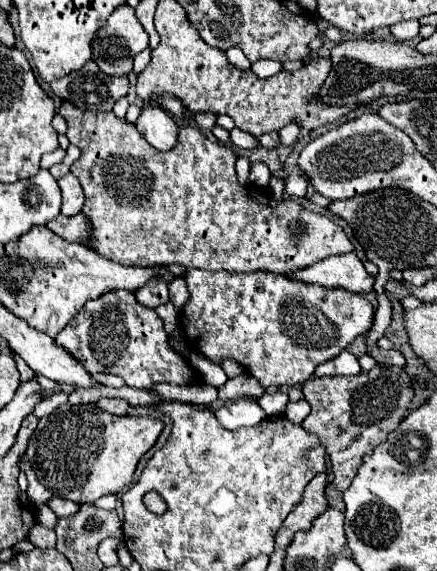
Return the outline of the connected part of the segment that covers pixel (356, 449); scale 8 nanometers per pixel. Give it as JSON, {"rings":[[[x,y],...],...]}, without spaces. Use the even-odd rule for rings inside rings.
{"rings":[[[376,365],[374,369],[362,371],[354,377],[316,377],[302,385],[306,399],[290,401],[284,415],[292,423],[302,423],[306,431],[320,439],[332,461],[332,485],[336,491],[346,491],[358,473],[362,457],[372,453],[410,413],[414,397],[412,389],[412,379],[404,367]]]}

